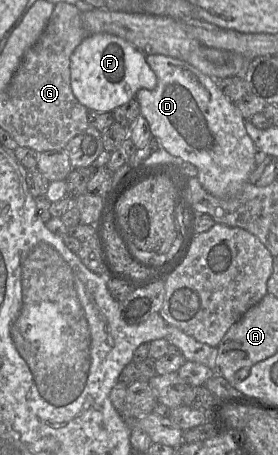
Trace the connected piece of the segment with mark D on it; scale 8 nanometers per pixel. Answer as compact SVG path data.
M159 54L147 55L145 60L155 73L157 84L153 90L138 90L135 98L140 105L140 114L149 124L152 136L171 155L193 164L198 170L200 184L210 194L219 198L234 196L248 182L249 176L257 167L255 144L246 132L245 120L240 111L219 89L216 80L187 62Z

